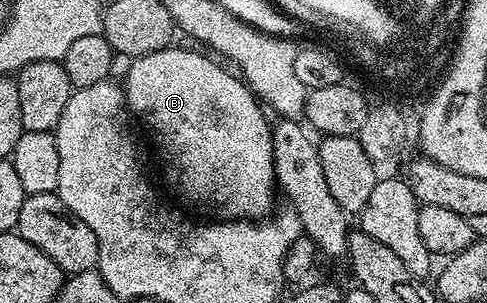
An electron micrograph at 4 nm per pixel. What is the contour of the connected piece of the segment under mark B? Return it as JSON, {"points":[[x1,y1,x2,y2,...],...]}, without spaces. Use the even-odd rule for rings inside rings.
{"points":[[168,45,161,51,130,60,127,80,121,83,128,108,134,114,136,111,144,115,151,122,152,129,163,134,163,147,171,154,171,163,175,166,168,169,167,175,189,202,200,203,227,221,270,216,277,196,275,157,271,140,272,124,267,123,263,116,264,108,260,100,238,74,230,75,226,71,228,68,210,54,202,50,182,51,175,46]]}

